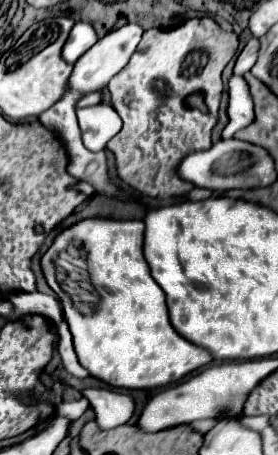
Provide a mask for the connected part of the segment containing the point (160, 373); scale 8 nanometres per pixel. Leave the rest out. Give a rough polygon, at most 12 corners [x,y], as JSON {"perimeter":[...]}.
{"perimeter":[[85,218],[91,316],[63,300],[81,366],[129,390],[213,360],[171,326],[143,220]]}

